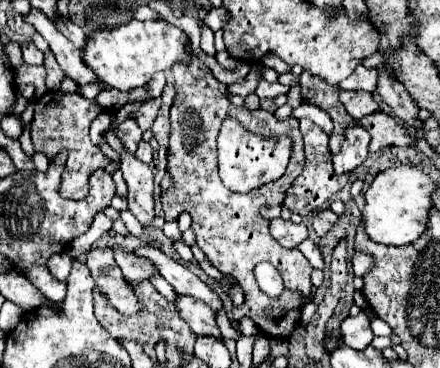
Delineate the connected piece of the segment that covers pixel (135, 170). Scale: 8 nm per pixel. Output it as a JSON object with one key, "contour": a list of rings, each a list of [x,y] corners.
{"contour":[[[107,130],[105,140],[121,158],[121,172],[129,186],[131,214],[141,224],[149,224],[153,218],[153,172],[149,164],[143,164],[139,158],[135,158],[133,152],[125,148],[121,138],[117,136],[117,130]]]}

